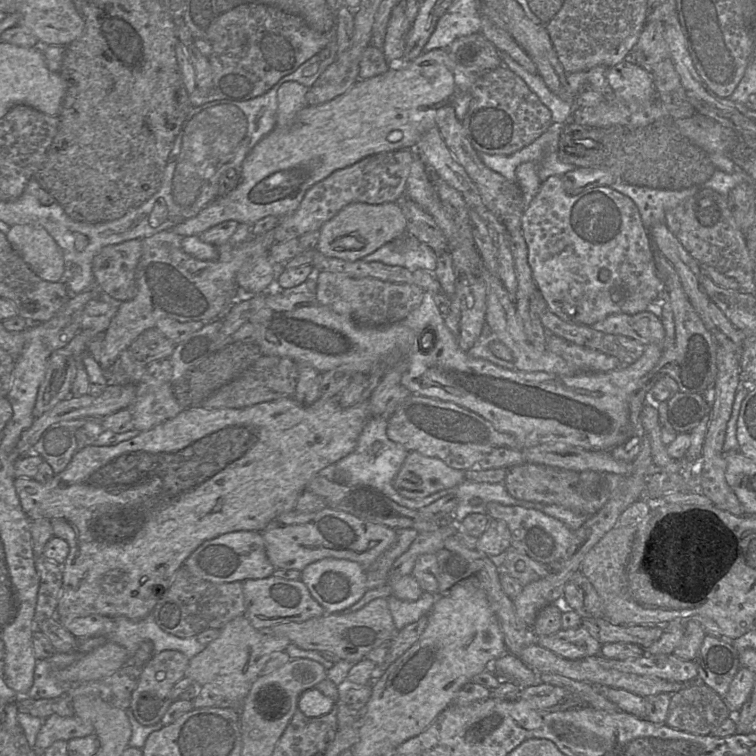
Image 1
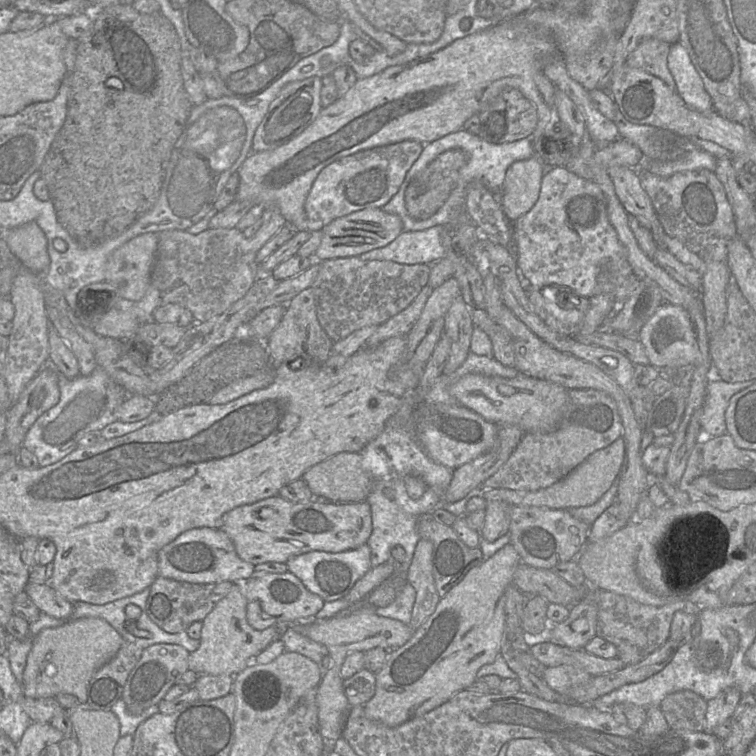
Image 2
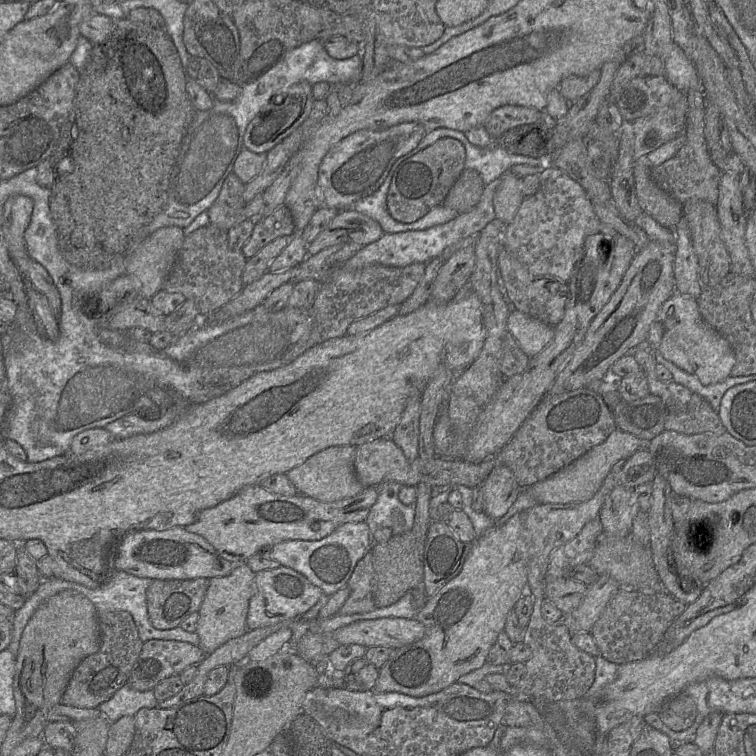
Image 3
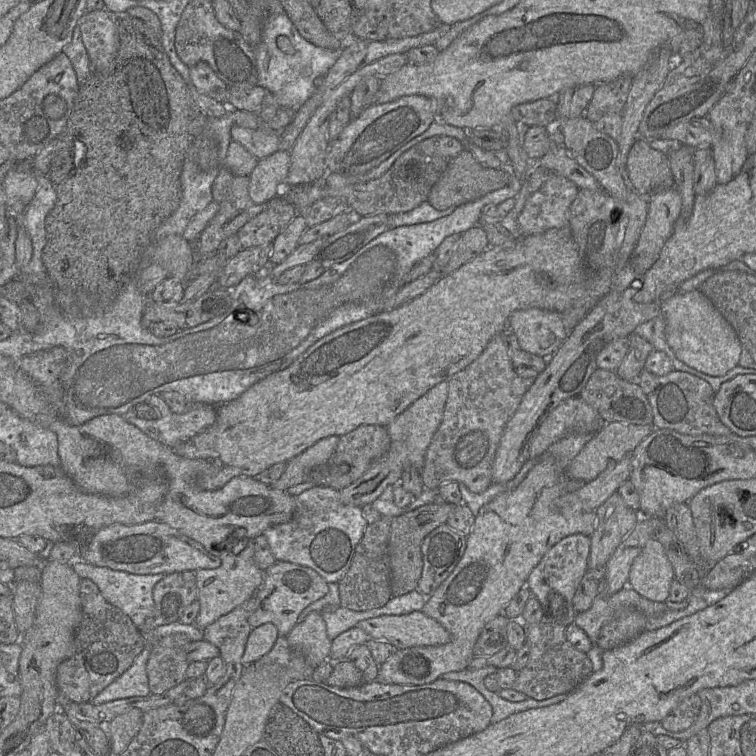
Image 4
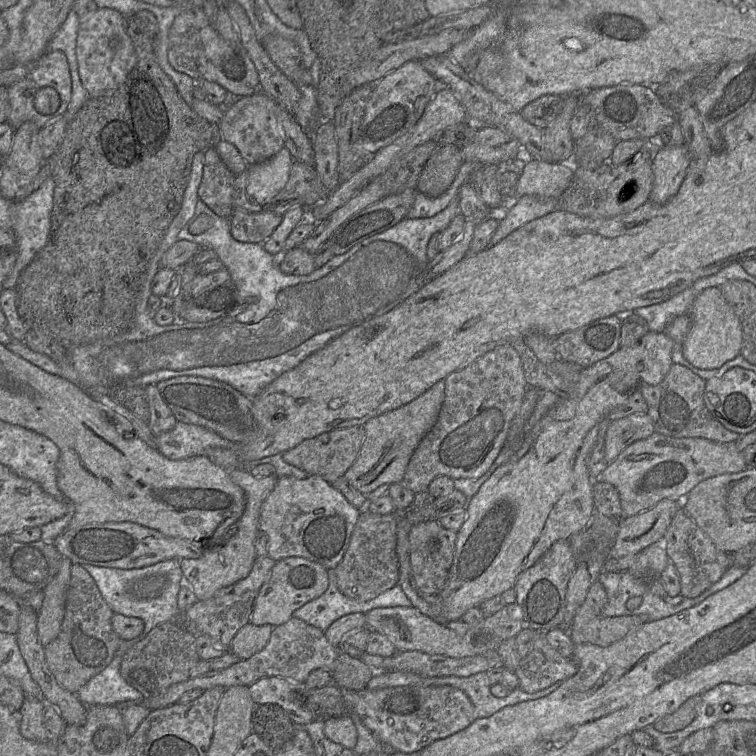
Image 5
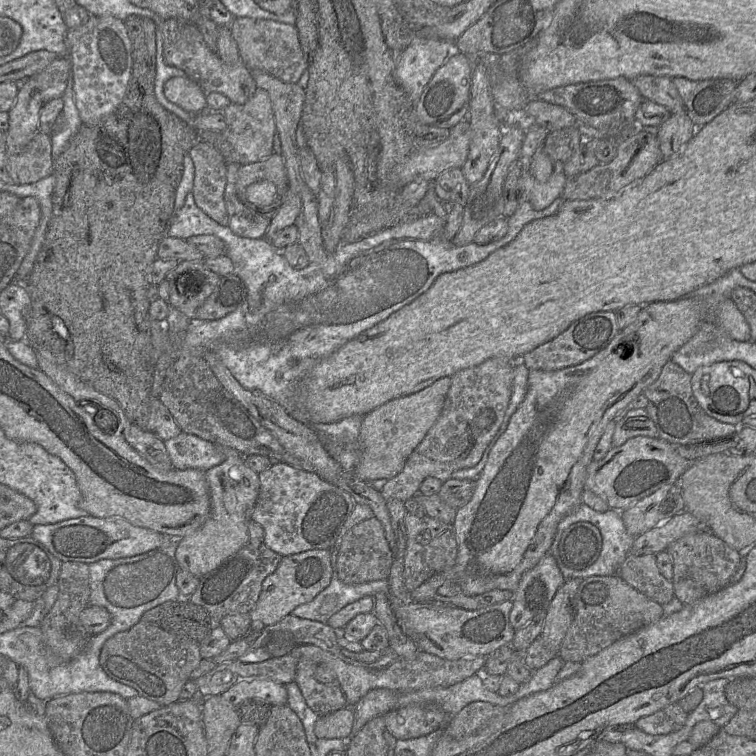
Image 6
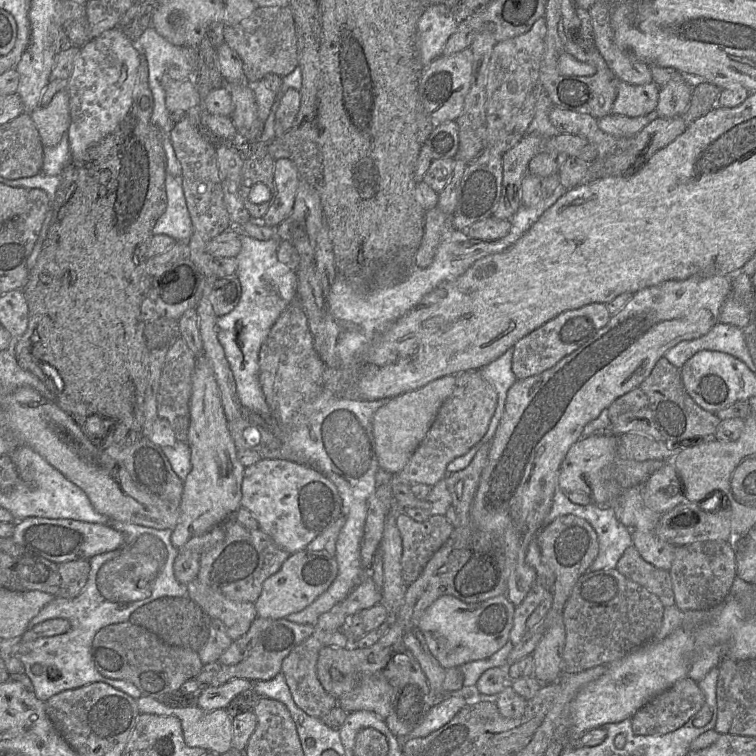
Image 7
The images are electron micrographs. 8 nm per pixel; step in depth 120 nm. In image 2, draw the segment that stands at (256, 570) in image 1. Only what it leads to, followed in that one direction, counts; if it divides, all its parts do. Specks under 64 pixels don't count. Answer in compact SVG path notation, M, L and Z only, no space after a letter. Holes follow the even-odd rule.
M193 528L181 533L158 552L158 577L207 584L230 581L242 583L256 572L255 565L242 560L225 531L218 528Z

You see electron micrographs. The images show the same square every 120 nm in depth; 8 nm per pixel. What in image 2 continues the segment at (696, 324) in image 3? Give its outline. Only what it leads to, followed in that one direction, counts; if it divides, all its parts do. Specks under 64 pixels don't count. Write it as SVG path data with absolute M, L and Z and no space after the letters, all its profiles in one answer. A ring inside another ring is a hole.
M662 302L642 327L638 338L645 347L650 364L656 368L695 367L704 363L704 355L699 347L690 314L686 308L680 305Z

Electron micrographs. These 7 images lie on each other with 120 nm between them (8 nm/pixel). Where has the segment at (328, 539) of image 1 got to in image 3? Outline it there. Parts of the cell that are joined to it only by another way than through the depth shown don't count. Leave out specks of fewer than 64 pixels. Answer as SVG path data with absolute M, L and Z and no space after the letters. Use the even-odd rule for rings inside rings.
M260 484L248 485L231 498L200 511L195 522L185 529L205 538L222 558L238 564L279 542L320 540L342 524L366 521L377 497L377 486L366 486L350 498L324 502L303 494L285 496L272 493Z

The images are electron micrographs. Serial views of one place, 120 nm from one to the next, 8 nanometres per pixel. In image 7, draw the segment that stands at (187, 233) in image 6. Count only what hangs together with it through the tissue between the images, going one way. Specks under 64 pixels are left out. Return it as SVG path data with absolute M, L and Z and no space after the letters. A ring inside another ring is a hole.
M166 174L165 189L167 206L157 220L153 235L164 234L176 241L186 242L191 237L193 228L183 191L182 177Z

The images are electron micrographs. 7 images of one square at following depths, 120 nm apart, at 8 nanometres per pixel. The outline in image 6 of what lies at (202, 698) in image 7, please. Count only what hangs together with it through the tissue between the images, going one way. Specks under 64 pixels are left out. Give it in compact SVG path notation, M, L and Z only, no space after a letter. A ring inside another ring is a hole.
M268 679L239 681L221 696L234 706L238 706L247 699L262 700L271 706L287 704L285 685Z

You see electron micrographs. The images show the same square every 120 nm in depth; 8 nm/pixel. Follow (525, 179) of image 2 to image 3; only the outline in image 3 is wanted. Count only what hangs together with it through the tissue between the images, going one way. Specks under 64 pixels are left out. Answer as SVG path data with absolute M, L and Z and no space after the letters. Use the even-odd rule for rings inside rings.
M509 170L502 175L494 196L494 208L497 219L504 225L514 220L524 199L522 178Z

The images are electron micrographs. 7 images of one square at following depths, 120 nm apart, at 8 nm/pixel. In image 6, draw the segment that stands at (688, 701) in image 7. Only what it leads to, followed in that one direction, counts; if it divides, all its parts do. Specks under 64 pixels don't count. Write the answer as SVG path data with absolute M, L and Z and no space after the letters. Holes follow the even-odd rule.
M676 702L640 718L634 727L650 735L665 735L680 730L685 725L688 715L680 703Z

